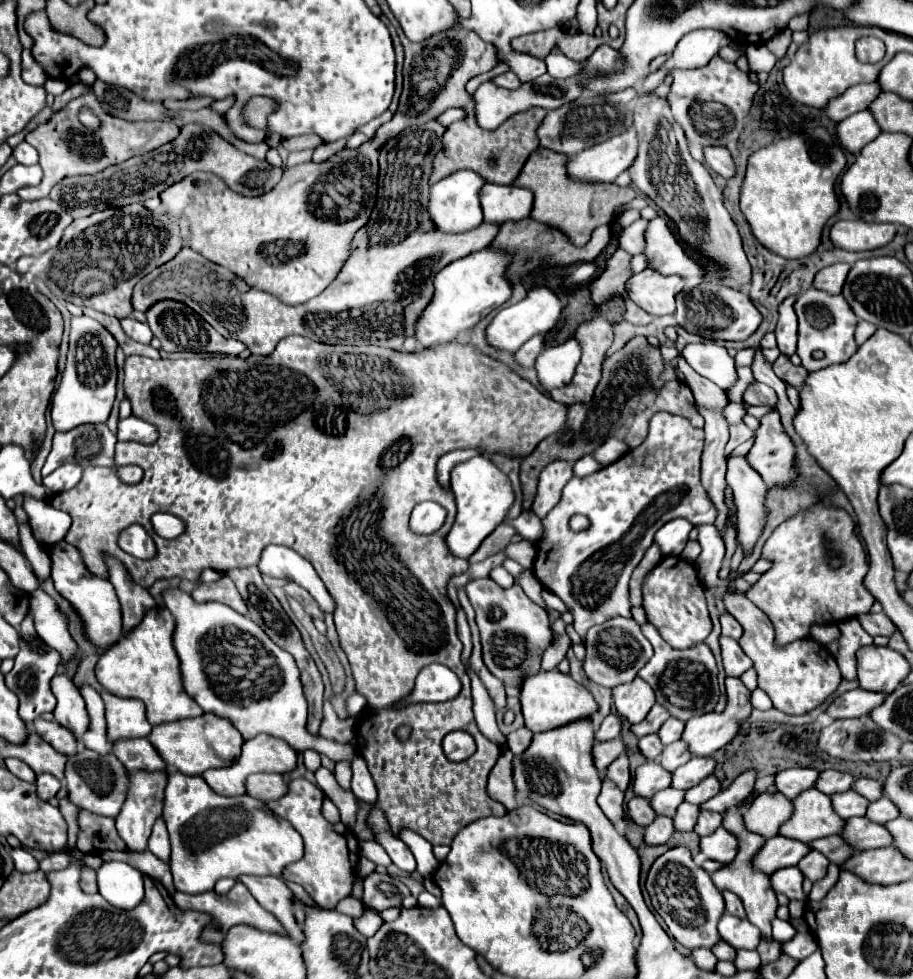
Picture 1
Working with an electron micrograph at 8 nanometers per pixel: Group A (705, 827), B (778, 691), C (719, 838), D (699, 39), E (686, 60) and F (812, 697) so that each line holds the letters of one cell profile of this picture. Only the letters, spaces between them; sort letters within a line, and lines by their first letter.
A
B F
C
D E

